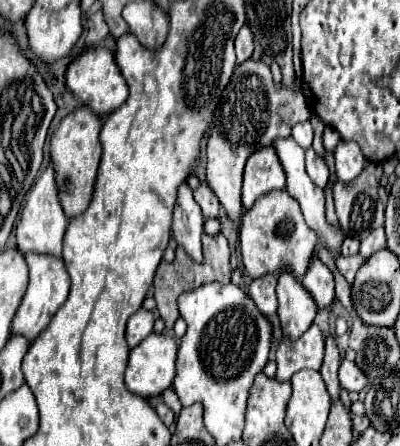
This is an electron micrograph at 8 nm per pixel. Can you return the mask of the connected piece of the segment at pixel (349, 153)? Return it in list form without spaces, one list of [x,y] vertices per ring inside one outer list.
[[[339,140],[339,144],[333,150],[333,158],[335,158],[335,174],[345,184],[353,182],[359,176],[359,172],[363,170],[365,156],[361,148],[357,146],[357,142]]]

